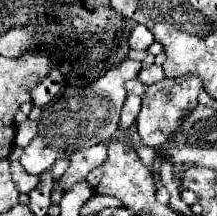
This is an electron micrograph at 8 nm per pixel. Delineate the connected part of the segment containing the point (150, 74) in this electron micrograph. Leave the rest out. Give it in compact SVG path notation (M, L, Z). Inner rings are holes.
M156 64L150 66L150 68L142 68L140 74L138 74L138 80L140 80L142 84L146 84L146 86L156 84L156 82L164 80L164 70L162 70L160 66L156 66Z

